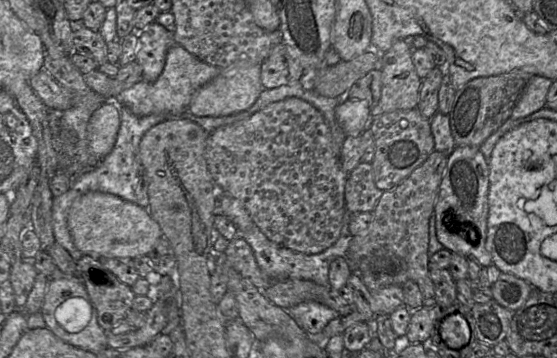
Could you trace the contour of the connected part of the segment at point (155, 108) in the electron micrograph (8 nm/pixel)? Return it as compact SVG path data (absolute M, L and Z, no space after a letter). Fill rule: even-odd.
M175 43L167 52L162 74L153 83L141 80L131 88L122 90L115 78L109 77L97 69L83 75L83 78L85 83L93 91L106 98L106 101L114 101L117 105L125 106L137 116L161 114L170 118L180 118L181 114L188 111L194 93L214 79L220 71L219 67L200 61L180 44Z

